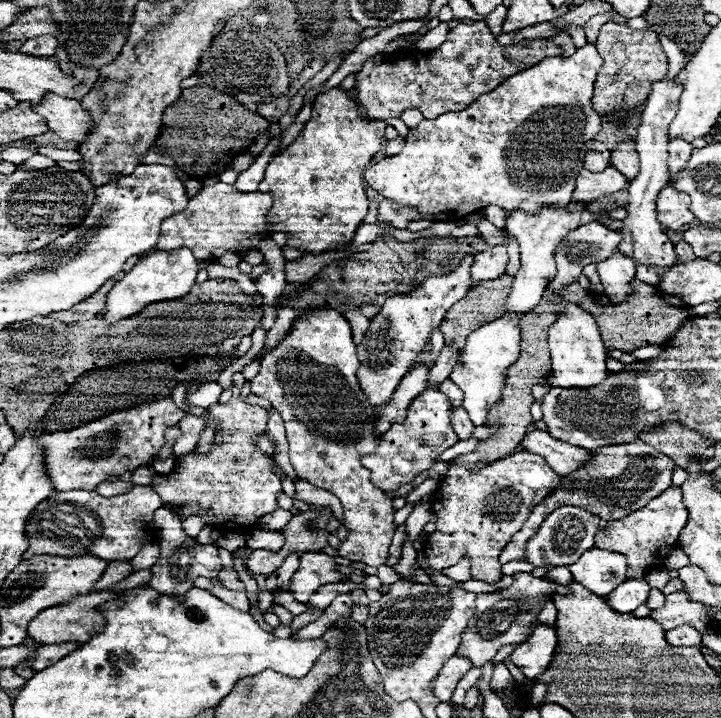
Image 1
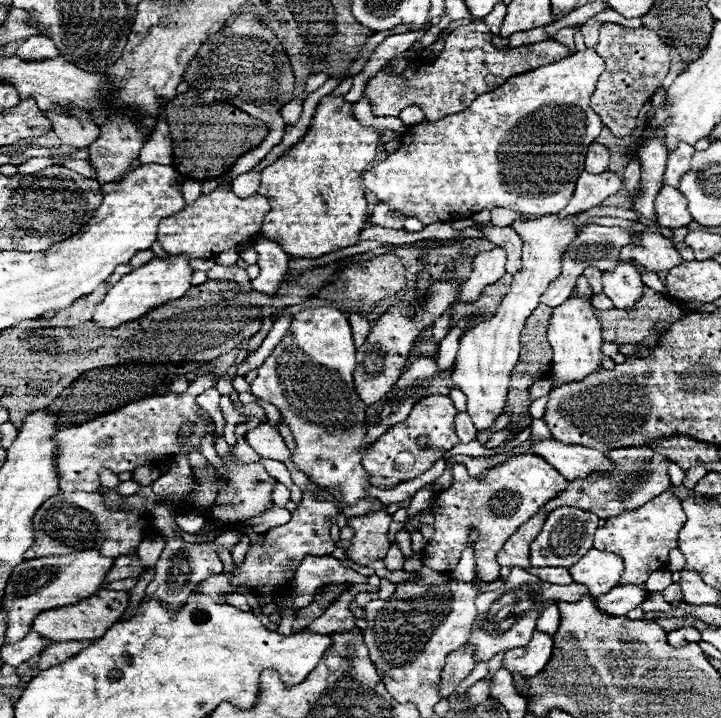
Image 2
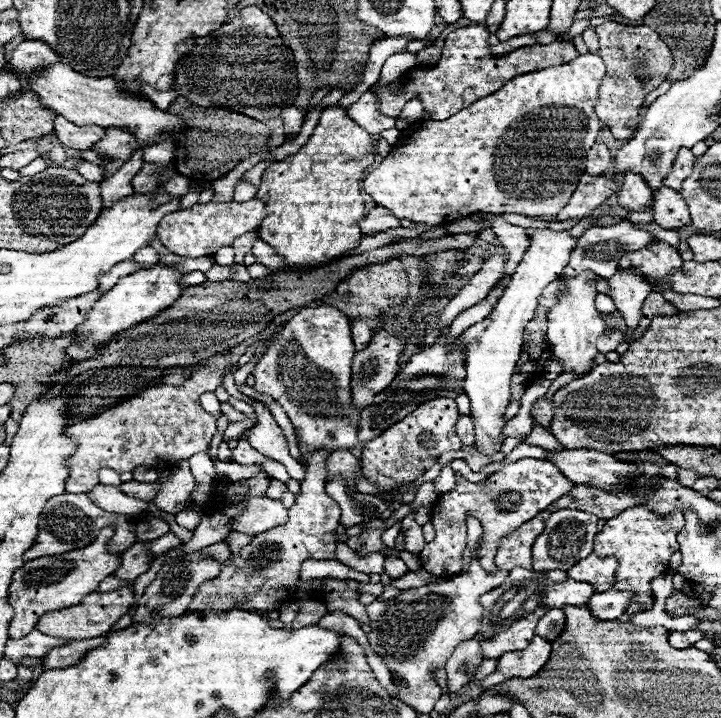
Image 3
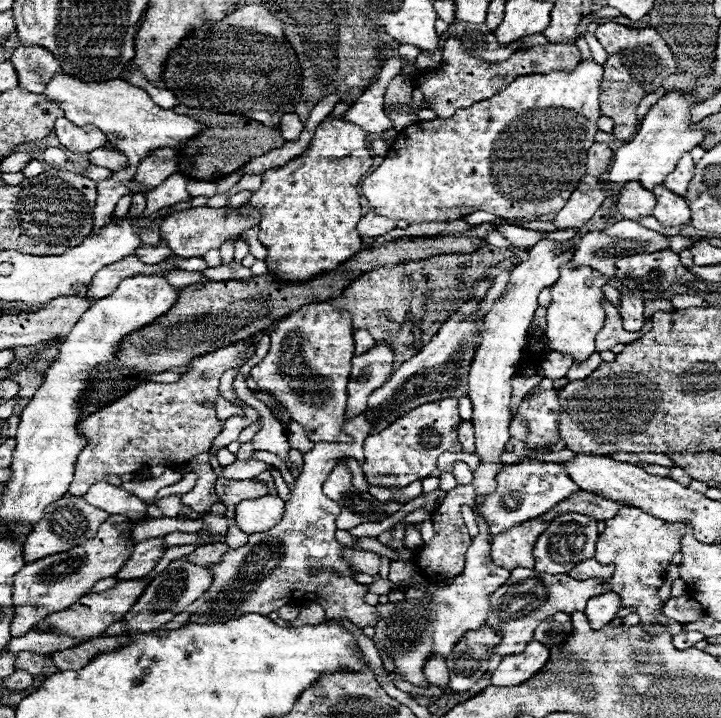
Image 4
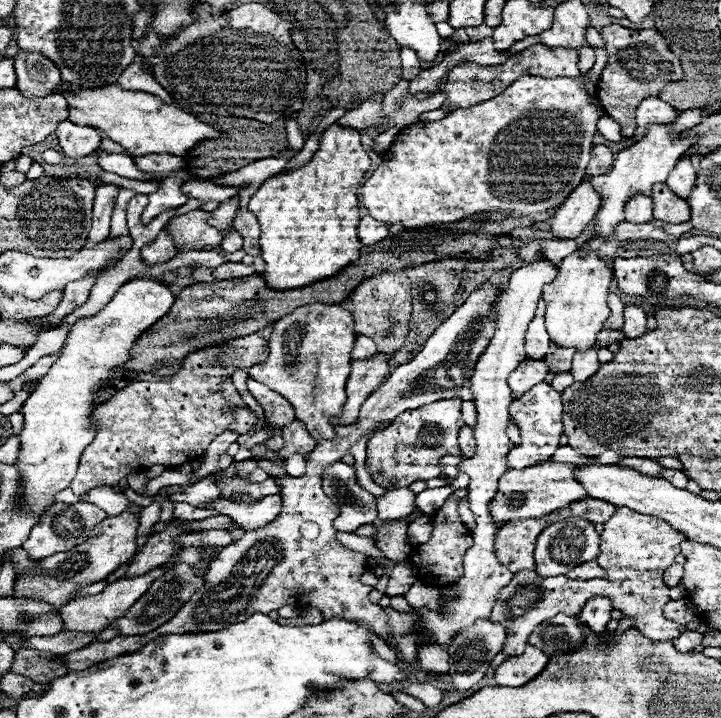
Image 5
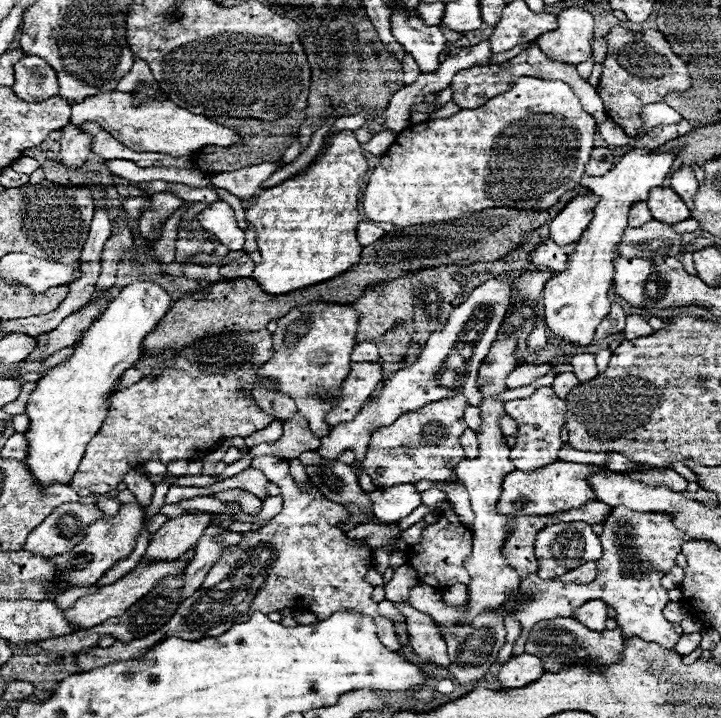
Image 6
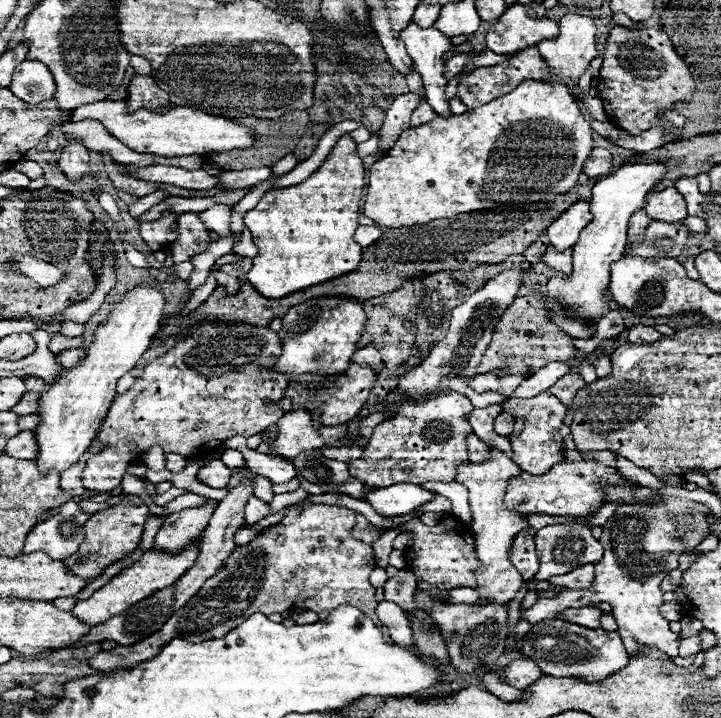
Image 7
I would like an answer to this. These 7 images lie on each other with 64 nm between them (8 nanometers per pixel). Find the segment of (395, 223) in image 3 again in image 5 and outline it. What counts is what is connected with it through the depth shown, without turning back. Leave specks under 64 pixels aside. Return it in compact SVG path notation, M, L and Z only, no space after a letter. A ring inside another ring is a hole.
M364 216L360 220L360 226L358 226L358 238L364 246L370 246L370 244L376 244L378 240L384 240L386 236L390 234L390 230L386 228L386 224L374 220L372 216Z

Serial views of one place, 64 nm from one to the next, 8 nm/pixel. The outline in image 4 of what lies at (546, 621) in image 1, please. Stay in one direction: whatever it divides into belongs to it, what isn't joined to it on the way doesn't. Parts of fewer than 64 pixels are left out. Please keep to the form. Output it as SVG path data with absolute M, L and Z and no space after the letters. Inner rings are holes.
M558 612L550 618L546 618L534 632L534 640L544 644L546 648L554 648L554 646L560 646L564 644L570 634L572 634L572 620L568 614L564 612Z

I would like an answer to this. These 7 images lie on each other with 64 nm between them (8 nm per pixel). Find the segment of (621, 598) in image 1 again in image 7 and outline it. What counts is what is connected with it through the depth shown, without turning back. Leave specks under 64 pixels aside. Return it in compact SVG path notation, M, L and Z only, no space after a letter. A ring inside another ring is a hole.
M586 606L586 608L568 608L562 614L558 614L558 620L582 624L588 628L600 628L600 616L602 612L596 606Z

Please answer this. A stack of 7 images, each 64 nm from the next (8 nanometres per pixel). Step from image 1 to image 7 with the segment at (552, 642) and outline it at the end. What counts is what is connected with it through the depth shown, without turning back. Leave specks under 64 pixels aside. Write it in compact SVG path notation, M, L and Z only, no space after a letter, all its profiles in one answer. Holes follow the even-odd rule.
M520 658L520 660L514 660L508 668L506 668L506 674L508 674L508 684L514 686L514 688L520 688L520 690L526 690L530 684L534 684L534 680L538 680L542 676L540 668L536 666L534 660L530 658Z

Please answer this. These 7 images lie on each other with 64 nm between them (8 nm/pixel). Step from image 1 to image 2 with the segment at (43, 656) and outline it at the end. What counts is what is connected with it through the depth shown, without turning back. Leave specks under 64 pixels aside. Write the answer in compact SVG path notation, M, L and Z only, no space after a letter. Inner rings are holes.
M82 640L82 642L56 642L52 646L48 646L42 654L40 654L40 662L38 668L46 670L52 666L58 666L66 660L70 660L76 652L82 652L82 648L88 648L90 644L94 644L94 640Z

